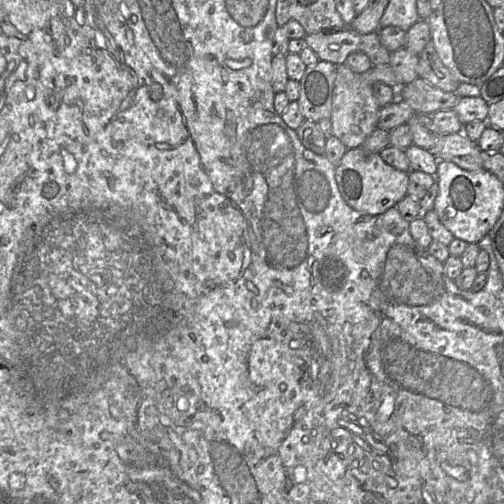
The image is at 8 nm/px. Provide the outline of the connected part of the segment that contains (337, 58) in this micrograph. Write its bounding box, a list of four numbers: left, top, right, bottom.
[306,27,391,65]

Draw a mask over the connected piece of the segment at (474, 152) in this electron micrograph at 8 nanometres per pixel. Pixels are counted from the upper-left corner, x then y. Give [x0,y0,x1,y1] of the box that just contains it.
[429,133,483,171]

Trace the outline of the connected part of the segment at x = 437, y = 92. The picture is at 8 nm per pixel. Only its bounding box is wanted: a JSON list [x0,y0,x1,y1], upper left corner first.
[401,77,460,115]

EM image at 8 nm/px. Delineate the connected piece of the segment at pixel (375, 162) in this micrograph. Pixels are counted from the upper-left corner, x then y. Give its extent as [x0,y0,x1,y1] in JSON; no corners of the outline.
[336,147,409,214]

